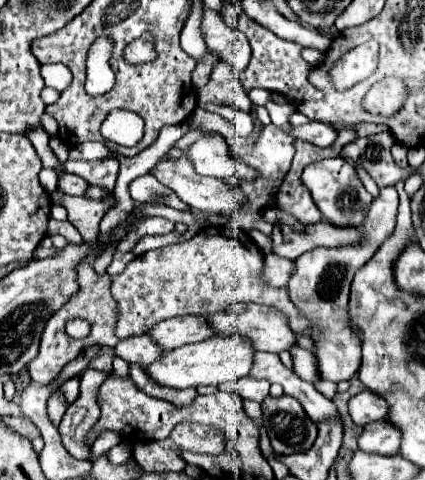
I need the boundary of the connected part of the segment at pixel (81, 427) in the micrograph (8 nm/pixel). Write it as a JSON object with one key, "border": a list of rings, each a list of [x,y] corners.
{"border":[[[86,369],[80,381],[80,397],[70,403],[66,409],[58,431],[64,447],[76,455],[76,459],[88,459],[90,457],[90,447],[84,443],[86,431],[92,429],[92,425],[98,421],[100,407],[96,403],[96,391],[102,385],[102,381],[108,375],[104,371],[96,369]]]}

